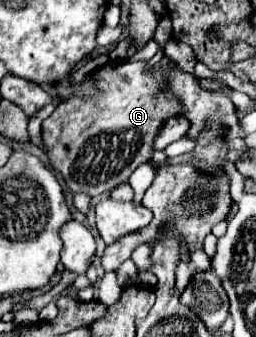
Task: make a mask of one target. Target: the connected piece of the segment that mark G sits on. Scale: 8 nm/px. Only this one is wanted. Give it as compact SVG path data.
M163 57L145 71L145 61L111 61L95 73L103 89L97 101L83 101L79 97L65 99L51 117L43 121L41 137L45 155L51 167L63 175L73 195L87 193L89 197L97 197L111 191L127 183L131 173L151 159L157 129L163 121L179 113L179 101L171 95L163 95L165 69L169 63L169 57Z

